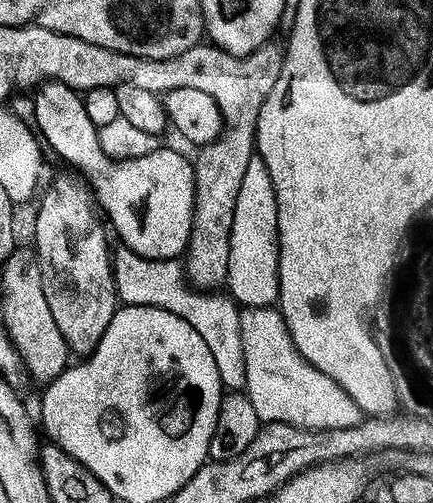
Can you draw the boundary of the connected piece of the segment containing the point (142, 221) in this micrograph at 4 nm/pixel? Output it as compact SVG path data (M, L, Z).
M43 80L33 93L35 121L33 124L41 140L47 146L50 144L70 164L67 166L78 170L81 176L86 178L95 193L101 212L108 218L112 229L114 224L114 229L122 240L119 242L122 242L125 248L150 259L169 261L181 258L190 244L190 232L194 223L194 166L191 158L186 158L184 154L177 153L174 149L159 147L148 155L116 161L100 147L98 126L92 123L92 119L88 119L88 111L84 111L82 106L83 94L79 90L59 81Z

